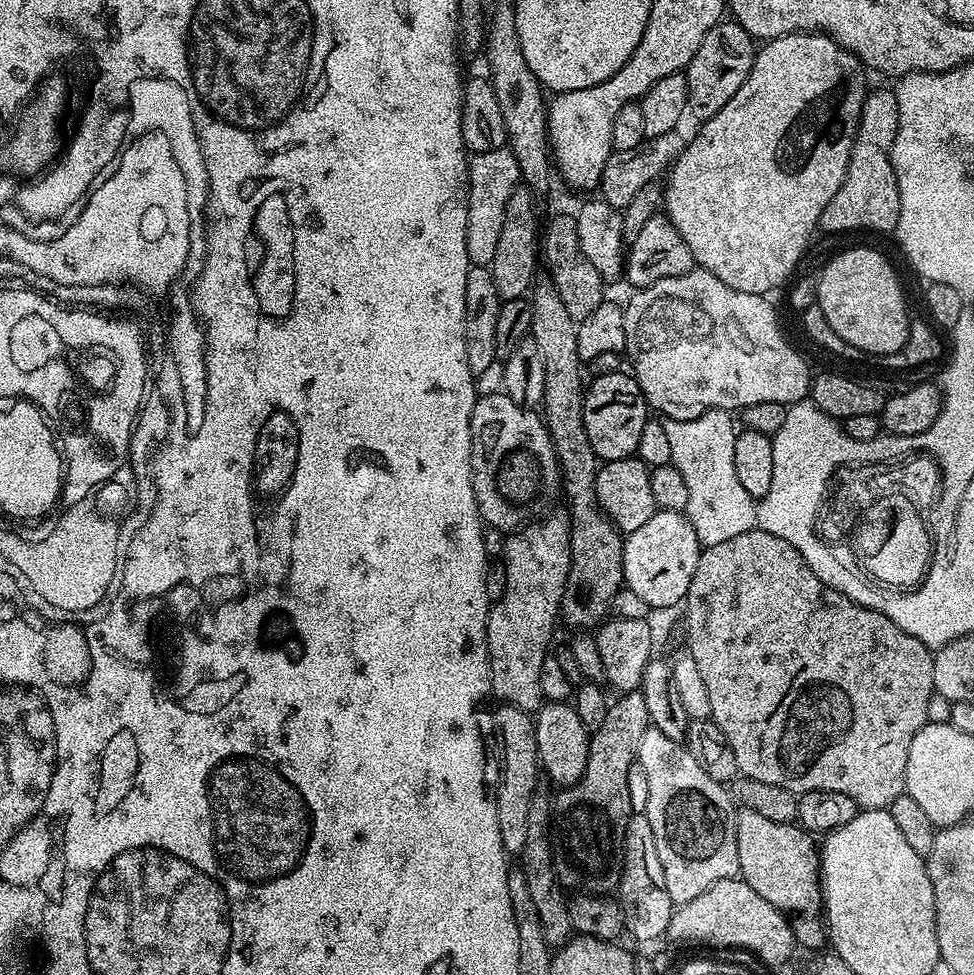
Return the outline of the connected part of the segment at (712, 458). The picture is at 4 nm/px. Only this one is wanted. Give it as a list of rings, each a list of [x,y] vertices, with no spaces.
[[[715,408],[693,420],[664,420],[671,464],[686,481],[688,501],[683,513],[704,548],[738,538],[738,534],[746,534],[756,527],[757,501],[746,494],[734,470],[734,442],[738,428],[732,425],[732,416],[729,409]]]

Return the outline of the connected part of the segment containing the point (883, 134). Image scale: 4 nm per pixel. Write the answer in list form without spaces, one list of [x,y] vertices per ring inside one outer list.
[[[891,87],[869,91],[864,99],[858,122],[856,139],[842,186],[830,198],[830,206],[820,219],[820,228],[828,232],[852,232],[855,228],[869,228],[872,232],[891,233],[898,222],[900,195],[892,165],[892,143],[898,134],[898,98]]]

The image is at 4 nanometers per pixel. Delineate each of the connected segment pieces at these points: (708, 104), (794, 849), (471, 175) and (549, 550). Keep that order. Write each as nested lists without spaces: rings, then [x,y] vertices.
[[[731,18],[721,19],[720,23],[712,27],[710,34],[702,38],[698,51],[695,52],[694,58],[690,58],[686,69],[688,112],[696,122],[714,118],[714,114],[718,114],[718,110],[722,110],[722,106],[726,106],[726,102],[730,102],[730,98],[738,94],[742,82],[746,82],[750,74],[750,66],[754,62],[757,51],[757,41]]]
[[[740,808],[736,813],[738,834],[739,879],[745,880],[770,906],[788,917],[797,945],[820,948],[826,944],[826,924],[822,919],[824,897],[820,894],[820,848],[813,833],[805,832],[799,823],[770,822],[763,814]]]
[[[508,147],[498,150],[486,150],[477,152],[468,162],[468,209],[466,210],[466,254],[469,261],[476,266],[491,265],[494,253],[498,247],[498,241],[502,234],[502,222],[506,222],[506,202],[510,202],[510,194],[514,194],[516,188],[521,187],[520,171],[518,170],[518,158]]]
[[[553,514],[545,515],[543,517],[543,519],[541,519],[539,522],[529,522],[529,523],[525,524],[523,528],[515,529],[515,531],[513,531],[511,533],[511,535],[509,535],[507,537],[507,539],[505,539],[505,541],[504,541],[504,554],[502,557],[502,561],[503,561],[503,564],[504,564],[505,570],[506,570],[505,593],[502,594],[500,600],[495,601],[495,603],[493,603],[491,605],[491,607],[489,607],[489,610],[488,610],[488,670],[490,673],[491,695],[493,697],[497,696],[497,698],[498,698],[497,701],[509,704],[510,706],[514,706],[515,708],[520,708],[522,711],[527,712],[529,714],[535,713],[537,711],[537,709],[539,709],[541,707],[541,704],[542,704],[542,697],[540,694],[540,675],[542,674],[542,662],[550,654],[550,646],[548,648],[548,643],[550,643],[552,640],[552,631],[554,631],[556,628],[556,620],[557,620],[557,624],[558,624],[558,617],[560,616],[560,603],[562,602],[562,594],[564,593],[564,587],[566,586],[566,578],[570,574],[570,521],[569,521],[567,515],[564,515],[564,514],[560,514],[560,516],[552,516],[552,515]]]

